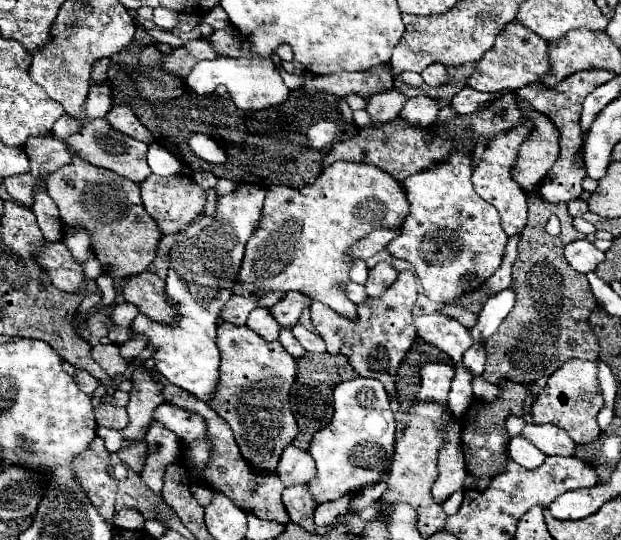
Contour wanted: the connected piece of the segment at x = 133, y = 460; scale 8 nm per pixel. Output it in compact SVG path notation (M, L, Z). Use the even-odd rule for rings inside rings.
M142 442L142 444L118 451L117 455L120 460L129 465L136 474L140 474L140 472L142 472L142 466L144 466L144 456L146 456L147 453L148 444Z

